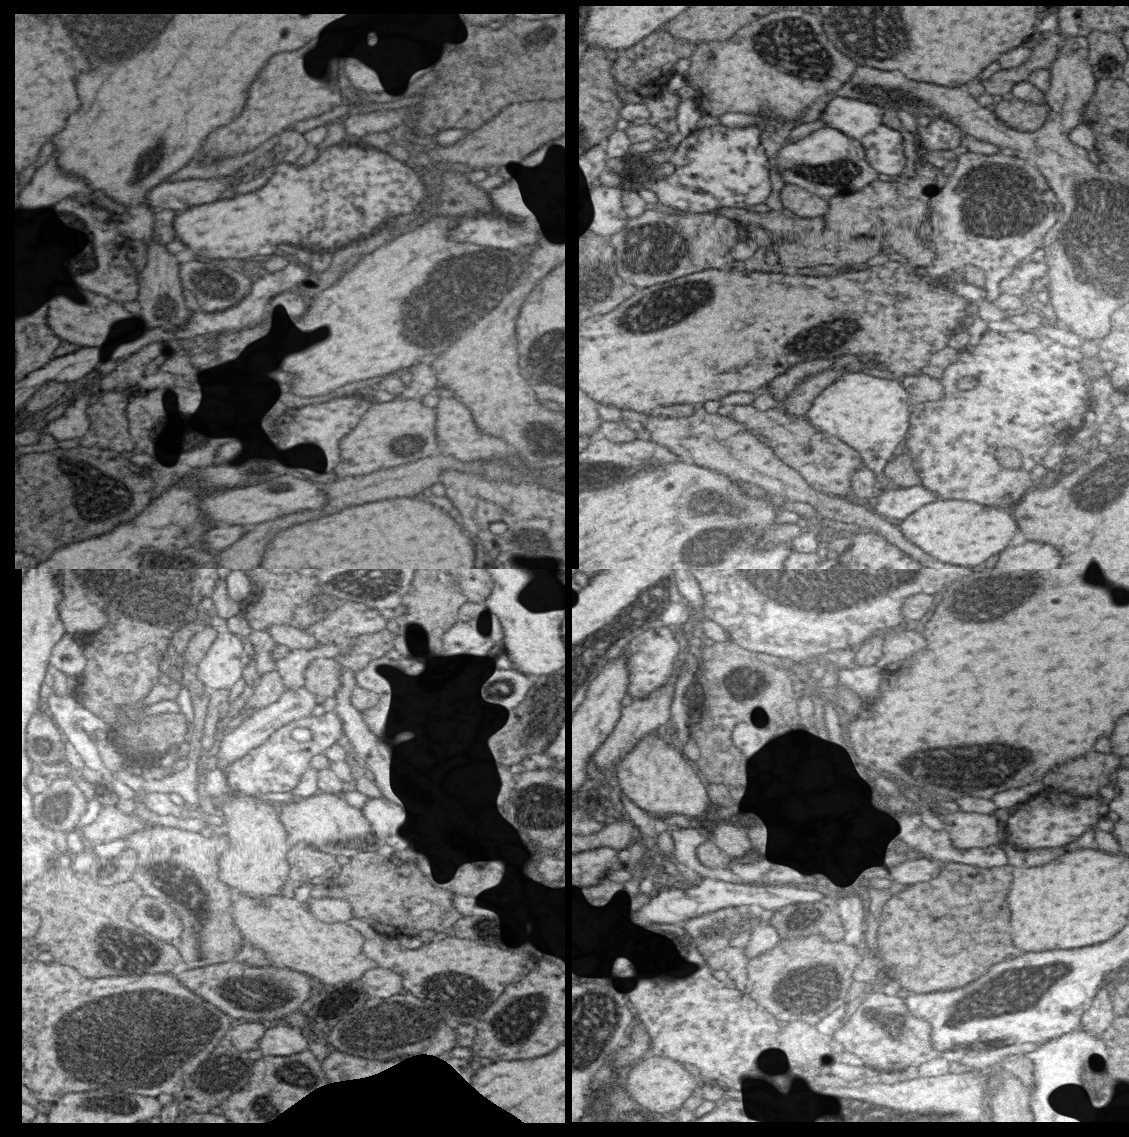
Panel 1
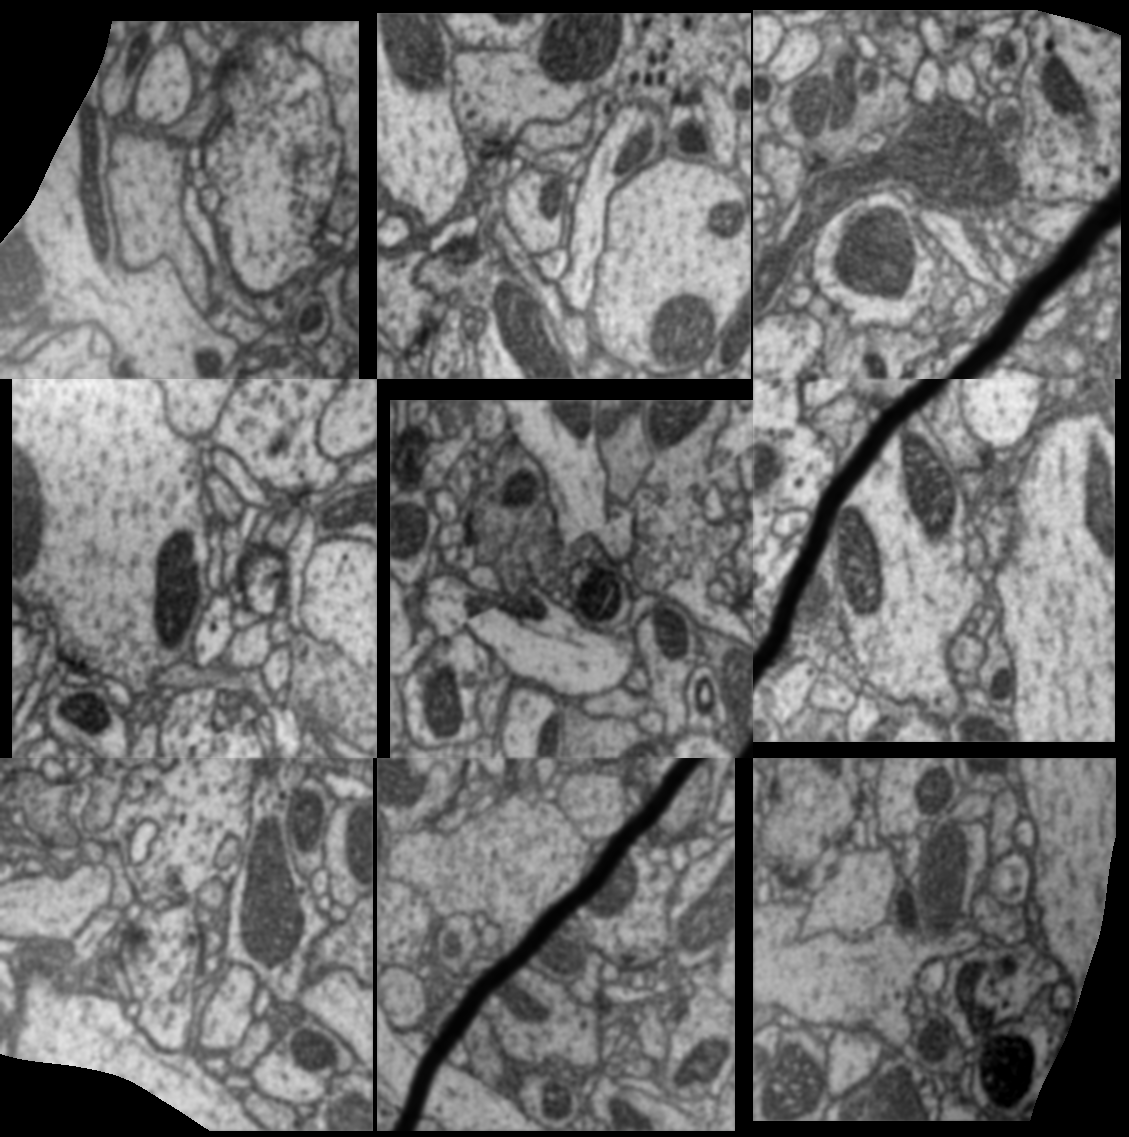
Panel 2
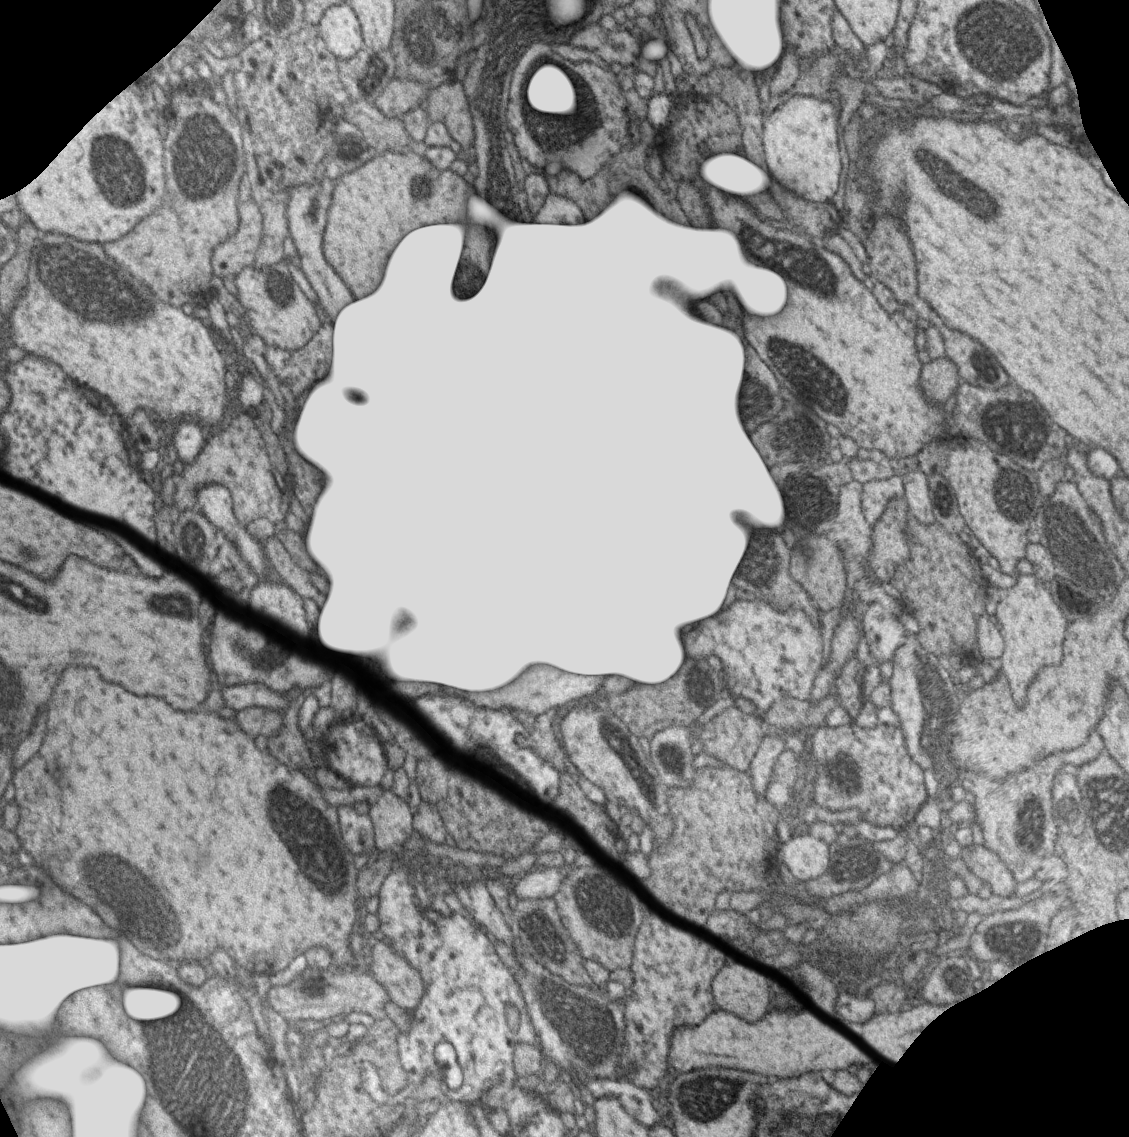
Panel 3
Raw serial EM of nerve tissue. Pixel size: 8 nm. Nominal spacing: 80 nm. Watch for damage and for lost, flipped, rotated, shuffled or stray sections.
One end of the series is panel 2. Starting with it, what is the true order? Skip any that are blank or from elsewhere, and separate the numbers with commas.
2, 3, 1

